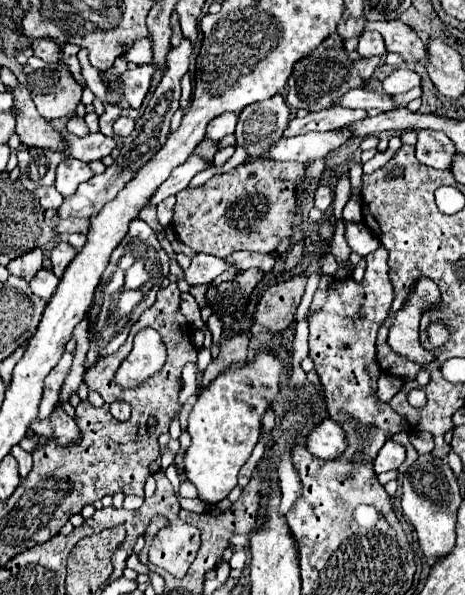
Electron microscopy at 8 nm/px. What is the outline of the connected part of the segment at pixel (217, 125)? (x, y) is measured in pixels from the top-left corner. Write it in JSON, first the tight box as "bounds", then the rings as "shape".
{"bounds":[208,112,238,140],"shape":[[[224,112],[222,116],[218,116],[218,118],[214,118],[210,124],[208,124],[208,136],[212,138],[212,140],[222,140],[224,136],[228,136],[228,134],[232,134],[234,132],[234,128],[236,128],[236,122],[238,122],[238,114],[234,114],[234,112]]]}

